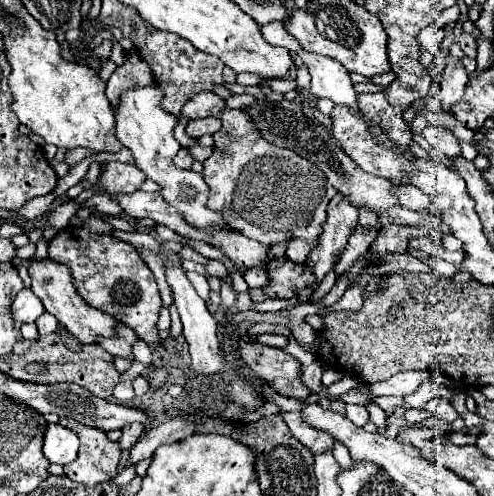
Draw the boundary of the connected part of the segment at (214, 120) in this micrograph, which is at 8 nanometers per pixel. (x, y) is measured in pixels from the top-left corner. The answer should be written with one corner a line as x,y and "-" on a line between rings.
206,117
206,119
194,119
188,121
186,125
186,133
190,137
202,137
202,135
214,135
216,131
220,131
220,119
218,117

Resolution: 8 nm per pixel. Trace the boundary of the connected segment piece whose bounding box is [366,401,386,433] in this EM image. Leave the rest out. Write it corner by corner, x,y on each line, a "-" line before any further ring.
372,401
366,405
366,409
370,413
370,421
378,427
378,433
382,433
384,427
386,427
386,413
376,403
372,403

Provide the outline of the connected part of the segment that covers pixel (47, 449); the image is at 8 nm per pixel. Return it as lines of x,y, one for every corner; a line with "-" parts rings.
48,425
46,435
44,435
44,455
50,463
58,465
68,465
74,461
78,453
78,437
62,427
62,425

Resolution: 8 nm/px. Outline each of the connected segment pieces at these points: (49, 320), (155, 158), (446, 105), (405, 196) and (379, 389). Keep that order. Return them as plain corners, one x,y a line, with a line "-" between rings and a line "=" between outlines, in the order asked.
42,313
42,315
36,319
36,325
38,325
38,333
40,333
40,335
48,335
48,333
54,333
54,331
56,331
58,321
56,321
50,313
=
156,85
150,87
134,87
122,91
118,99
118,111
116,111
116,139
128,147
136,159
138,169
142,169
152,181
162,185
162,197
174,205
190,225
204,229
210,225
226,227
226,221
222,219
222,213
206,209
208,199
208,185
200,173
178,169
172,163
172,157
180,151
180,143
174,139
172,129
178,123
176,117
170,117
162,109
162,91
=
446,53
446,69
442,71
442,83
440,83
442,109
448,111
452,105
456,105
462,99
466,83
468,83
468,73
462,65
462,59
=
398,185
398,187
394,187
394,195
398,197
402,207
412,209
412,211
428,209
428,205
430,205
430,199
426,197
426,193
422,193
414,185
=
406,371
406,373
398,373
394,377
390,377
388,381
378,381
368,385
368,389
374,395
396,395
396,397
404,397
410,395
418,389
418,385
422,385
426,379
430,379
430,375
426,371

